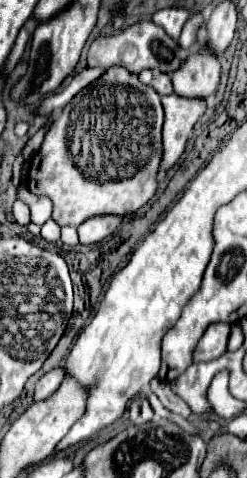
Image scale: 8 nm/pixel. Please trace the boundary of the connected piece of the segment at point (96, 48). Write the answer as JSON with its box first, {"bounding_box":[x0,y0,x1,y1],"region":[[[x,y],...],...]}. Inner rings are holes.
{"bounding_box":[88,19,180,73],"region":[[[150,19],[138,21],[124,31],[118,31],[112,37],[96,37],[94,43],[88,49],[88,67],[112,67],[112,65],[122,65],[132,73],[140,73],[142,69],[158,69],[162,73],[172,73],[180,67],[180,59],[176,57],[178,45],[174,39],[170,39],[162,27],[154,25]]]}

